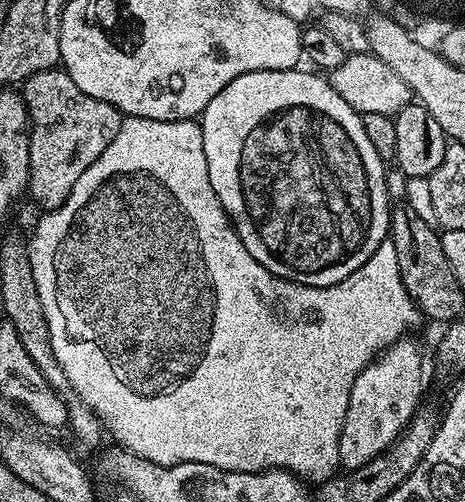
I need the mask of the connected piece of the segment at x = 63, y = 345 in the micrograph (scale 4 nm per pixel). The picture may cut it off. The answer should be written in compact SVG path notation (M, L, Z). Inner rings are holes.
M125 117L119 127L119 135L115 135L115 139L111 139L107 151L103 151L103 155L99 155L99 159L95 159L95 163L91 163L91 167L87 167L87 171L83 171L83 175L79 175L79 179L75 179L75 187L71 187L71 195L67 195L67 199L58 209L50 209L40 215L42 217L38 219L37 226L33 229L33 238L30 236L27 244L29 246L29 258L31 259L31 271L35 275L35 287L39 287L39 299L43 303L43 315L47 319L47 327L51 327L51 351L55 351L55 359L59 359L59 367L63 367L63 375L67 375L70 390L77 393L79 399L83 403L87 403L87 407L91 407L91 411L100 419L102 426L107 430L108 436L110 433L117 440L114 442L120 448L131 451L151 463L167 466L178 465L179 463L211 463L211 467L219 467L236 473L264 473L266 469L285 469L289 473L294 473L296 477L300 477L306 483L314 483L313 481L322 483L338 475L341 469L339 435L343 431L343 419L347 415L349 396L355 379L379 354L385 352L396 341L402 340L408 334L405 332L416 323L417 317L419 318L418 307L412 301L412 297L408 294L403 279L400 277L398 256L395 253L393 241L386 239L383 243L379 243L379 247L373 252L371 259L367 259L367 263L363 263L363 267L359 267L354 273L347 275L347 279L343 279L334 285L327 287L296 285L294 281L284 281L282 277L275 276L255 260L251 251L247 251L247 247L243 247L243 239L239 239L236 229L233 228L228 215L223 211L223 207L215 195L215 187L211 187L211 175L207 175L207 155L203 155L201 127L193 119L188 121L160 121L146 117ZM296 301L297 309L289 309Z

